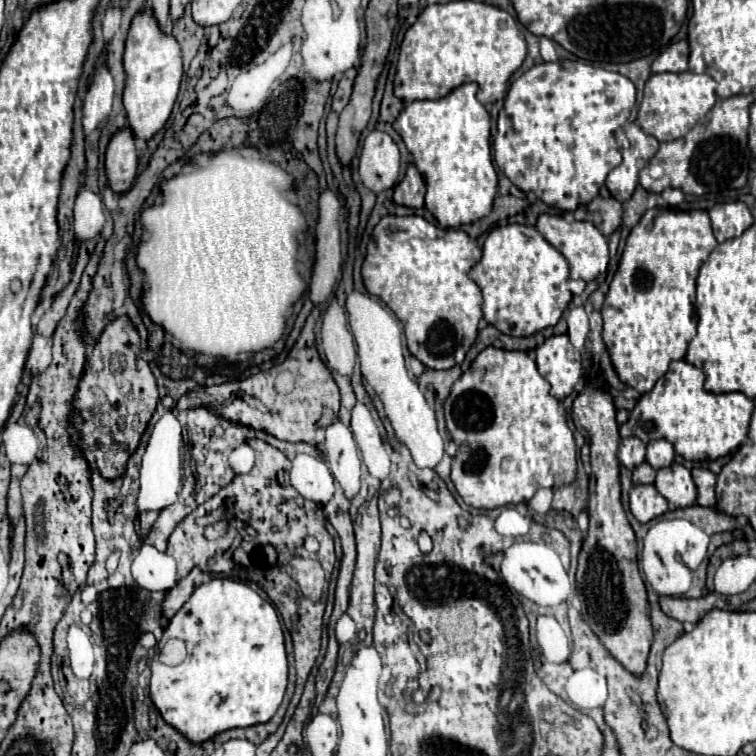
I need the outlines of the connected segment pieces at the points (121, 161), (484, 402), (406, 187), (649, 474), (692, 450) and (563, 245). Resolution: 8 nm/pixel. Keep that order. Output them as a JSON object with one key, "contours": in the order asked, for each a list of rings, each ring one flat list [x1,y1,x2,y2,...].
{"contours":[[[118,130,106,150,106,176,114,194,130,190,138,170,138,156,134,148,134,136,130,130]],[[484,348,476,360,472,362,470,370,464,372,456,384,452,386,452,392,444,404,444,414,446,414,446,428,452,436,452,440,456,442,458,446,458,452,452,460,452,482,456,486,456,492,458,496,474,506,474,508,482,508,482,510,494,510,494,508,502,508,502,506,516,506,516,504,522,504,522,502,528,502,538,488,556,488,560,484,572,484,572,480,576,480,576,444,574,444,574,436,568,428,568,422,566,422,566,414,564,414,564,408,560,406,560,402,550,396,550,384,538,374,536,370,536,362,526,354,526,352,510,352,510,350,502,350,502,348]],[[410,164,402,182,394,188,394,202,408,208,424,208,426,184,422,174]],[[648,462,640,464,640,466,632,472,632,482,634,482,634,484,654,484,654,478,656,478,656,470,654,470]],[[684,360,672,362,668,374,670,380,660,378,656,386,636,402,628,422,624,424,628,434,646,444,664,438,674,444,676,454,684,460,716,460,734,452,748,434,754,400,746,398,742,392,706,392,702,386,702,370]],[[540,214,536,220,536,230,558,250,570,264,570,278,590,282,598,274,606,272,608,266,608,240,592,222,564,220,560,214]]]}

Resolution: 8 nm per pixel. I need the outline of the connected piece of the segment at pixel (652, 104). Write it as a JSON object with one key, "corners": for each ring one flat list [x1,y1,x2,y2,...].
{"corners":[[664,72,652,74,644,88,644,98,638,108,638,126,658,142,672,142,690,132,716,104,716,82,706,74,694,72]]}

